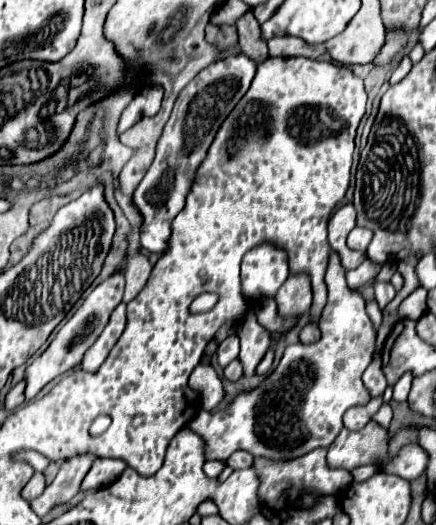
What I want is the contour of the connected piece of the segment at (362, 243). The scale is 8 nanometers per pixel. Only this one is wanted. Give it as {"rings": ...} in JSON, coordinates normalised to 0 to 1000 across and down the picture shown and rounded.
{"rings":[[[814,432],[800,451],[796,451],[796,467],[805,474],[823,474],[823,478],[837,478],[851,463],[851,436],[837,436],[837,432]]]}

